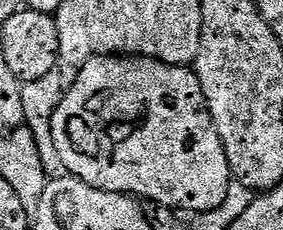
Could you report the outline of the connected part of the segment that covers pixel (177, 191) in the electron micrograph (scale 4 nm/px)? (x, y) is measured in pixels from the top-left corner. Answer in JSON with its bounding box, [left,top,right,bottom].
[50,55,232,213]

